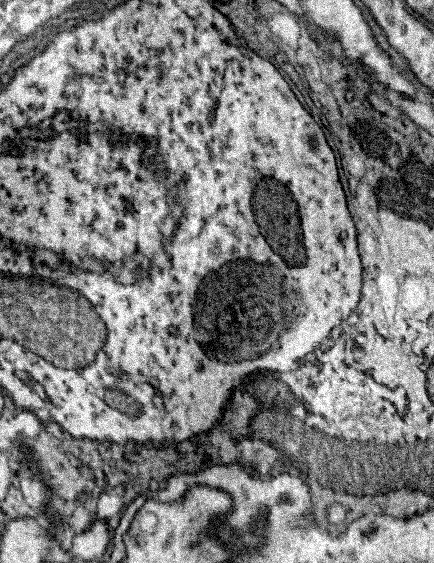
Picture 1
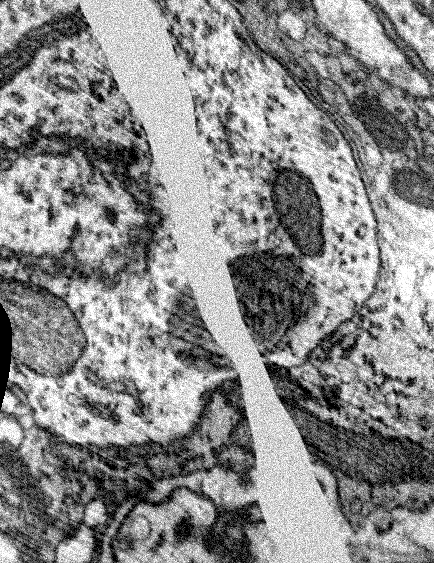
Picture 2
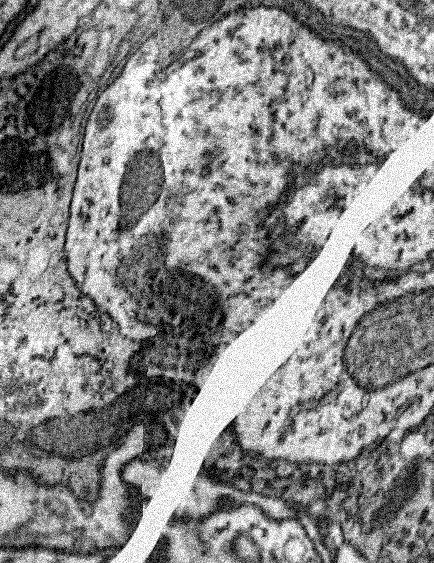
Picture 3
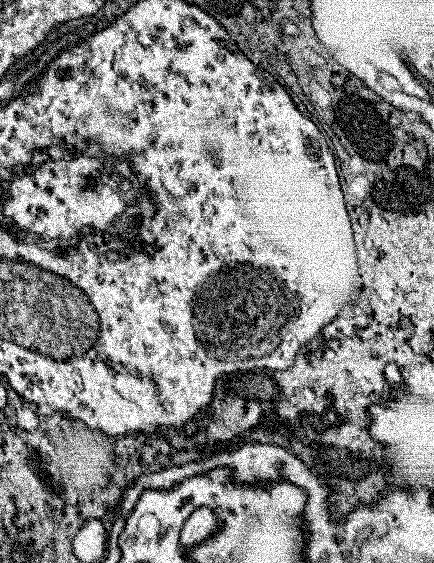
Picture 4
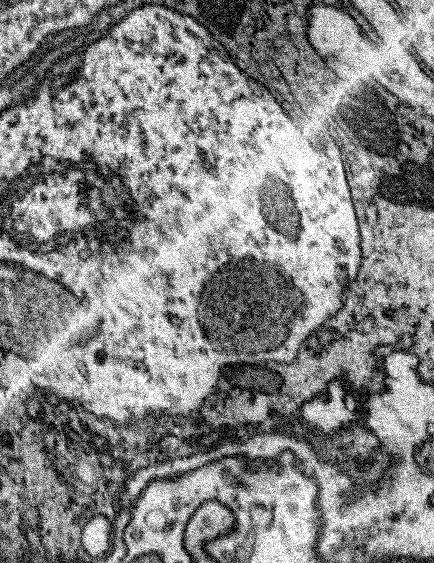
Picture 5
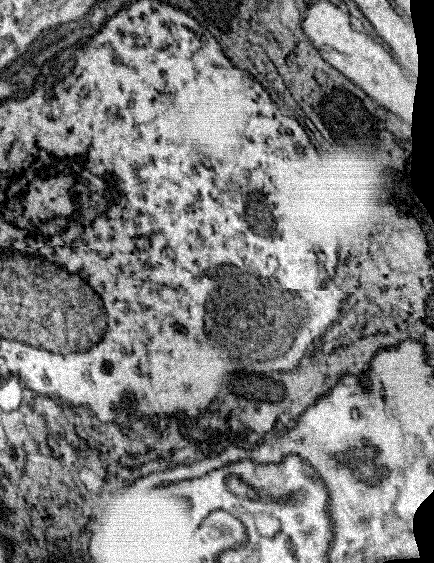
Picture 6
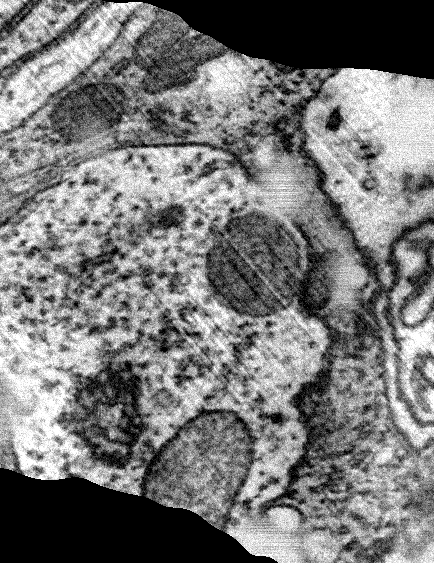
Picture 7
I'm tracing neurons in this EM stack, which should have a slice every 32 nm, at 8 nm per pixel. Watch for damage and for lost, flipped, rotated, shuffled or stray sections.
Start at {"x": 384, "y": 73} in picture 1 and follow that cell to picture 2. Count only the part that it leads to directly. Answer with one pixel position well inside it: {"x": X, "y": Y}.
{"x": 342, "y": 14}

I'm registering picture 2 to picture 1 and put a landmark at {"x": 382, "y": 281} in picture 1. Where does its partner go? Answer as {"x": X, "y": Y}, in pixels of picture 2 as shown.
{"x": 401, "y": 272}

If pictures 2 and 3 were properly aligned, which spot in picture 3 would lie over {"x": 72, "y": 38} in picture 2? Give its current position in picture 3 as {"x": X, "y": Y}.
{"x": 329, "y": 39}

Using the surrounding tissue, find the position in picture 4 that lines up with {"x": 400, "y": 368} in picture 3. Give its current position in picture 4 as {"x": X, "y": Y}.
{"x": 40, "y": 344}

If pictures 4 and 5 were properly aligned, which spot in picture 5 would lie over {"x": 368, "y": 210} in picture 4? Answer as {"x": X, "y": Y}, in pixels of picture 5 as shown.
{"x": 375, "y": 203}

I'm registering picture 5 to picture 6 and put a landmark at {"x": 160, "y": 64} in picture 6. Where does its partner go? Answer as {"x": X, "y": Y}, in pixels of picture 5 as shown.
{"x": 166, "y": 74}

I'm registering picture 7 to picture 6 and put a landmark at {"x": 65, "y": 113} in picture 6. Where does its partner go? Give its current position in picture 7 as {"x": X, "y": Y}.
{"x": 29, "y": 388}

